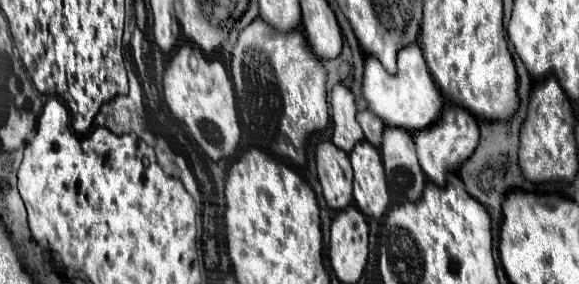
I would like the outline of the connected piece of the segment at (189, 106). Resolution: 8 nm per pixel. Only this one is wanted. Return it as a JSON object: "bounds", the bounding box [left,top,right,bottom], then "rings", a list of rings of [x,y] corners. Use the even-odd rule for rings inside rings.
{"bounds":[163,44,241,162],"rings":[[[195,44],[179,46],[165,68],[163,94],[171,114],[187,126],[195,142],[211,160],[217,162],[235,154],[241,140],[241,128],[235,108],[235,88],[219,60],[203,58]]]}

